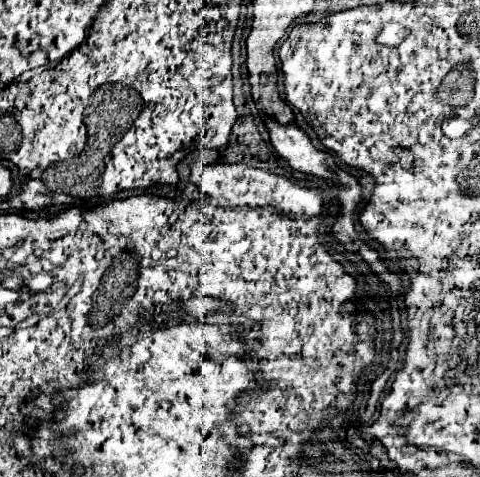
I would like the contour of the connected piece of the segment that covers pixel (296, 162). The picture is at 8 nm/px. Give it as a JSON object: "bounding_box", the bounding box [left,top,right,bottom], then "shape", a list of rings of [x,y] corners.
{"bounding_box":[265,117,335,179],"shape":[[[265,117],[265,125],[277,155],[283,157],[291,169],[321,179],[331,179],[335,175],[333,155],[315,149],[311,139],[295,123],[277,125],[271,117]]]}

